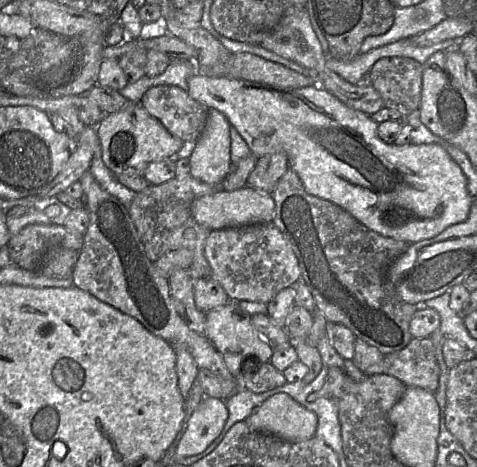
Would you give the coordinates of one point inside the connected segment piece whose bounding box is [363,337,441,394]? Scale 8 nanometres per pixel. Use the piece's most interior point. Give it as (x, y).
(415, 365)

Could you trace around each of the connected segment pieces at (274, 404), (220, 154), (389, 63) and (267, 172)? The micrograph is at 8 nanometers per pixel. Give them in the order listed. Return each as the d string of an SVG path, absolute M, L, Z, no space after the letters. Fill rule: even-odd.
M285 393L266 399L245 421L252 431L267 432L289 442L313 438L318 424L316 413Z
M209 109L204 130L189 158L192 177L207 184L220 185L232 162L230 127L223 113Z
M386 57L379 59L370 69L372 86L382 97L385 106L401 113L405 119L411 112L419 109L422 89L422 65L405 57Z
M276 151L258 157L255 168L248 177L247 186L272 194L288 168L288 157L284 151Z

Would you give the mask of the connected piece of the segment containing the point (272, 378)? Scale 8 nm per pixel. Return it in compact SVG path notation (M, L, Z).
M257 357L247 358L238 376L240 386L254 393L262 393L286 383L285 376L271 362L261 362Z

